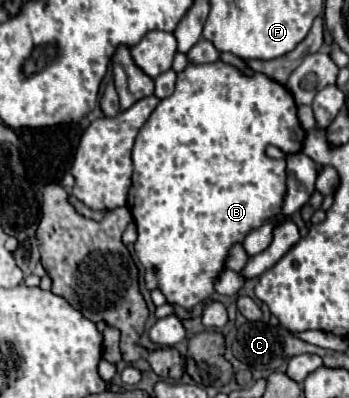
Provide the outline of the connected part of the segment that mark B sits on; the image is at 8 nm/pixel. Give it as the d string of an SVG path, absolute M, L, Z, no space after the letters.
M223 61L203 63L203 65L189 63L181 73L177 73L177 87L175 87L173 95L163 99L155 107L155 111L151 113L151 117L147 119L147 123L139 131L135 147L133 147L133 155L131 155L131 159L133 159L133 185L129 191L127 205L129 205L129 211L131 211L135 225L137 225L137 231L139 231L139 237L135 241L135 253L145 267L147 287L149 289L159 287L169 303L181 305L181 307L193 307L193 305L209 299L215 291L213 281L223 271L223 261L227 257L229 247L233 243L241 243L249 231L261 227L269 217L277 215L281 209L283 195L285 195L285 159L267 157L265 155L267 145L275 145L283 153L297 153L297 151L301 151L303 139L305 139L305 131L297 119L297 105L295 105L289 89L285 85L279 85L277 81L271 81L269 77L263 77L263 73L245 75L235 65L227 65Z

